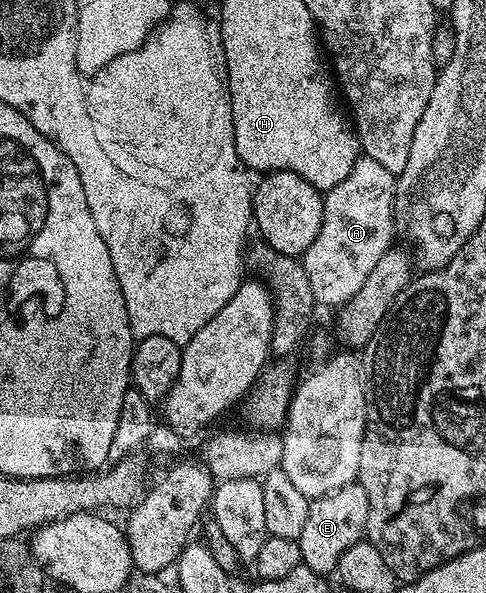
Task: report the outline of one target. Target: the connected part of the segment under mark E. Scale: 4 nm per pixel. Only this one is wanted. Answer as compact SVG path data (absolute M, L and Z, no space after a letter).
M357 481L322 495L320 499L311 500L309 514L299 538L302 566L313 569L313 573L318 575L330 576L330 571L332 574L339 566L341 553L345 553L349 545L364 538L368 517L369 497L365 497L365 489Z

